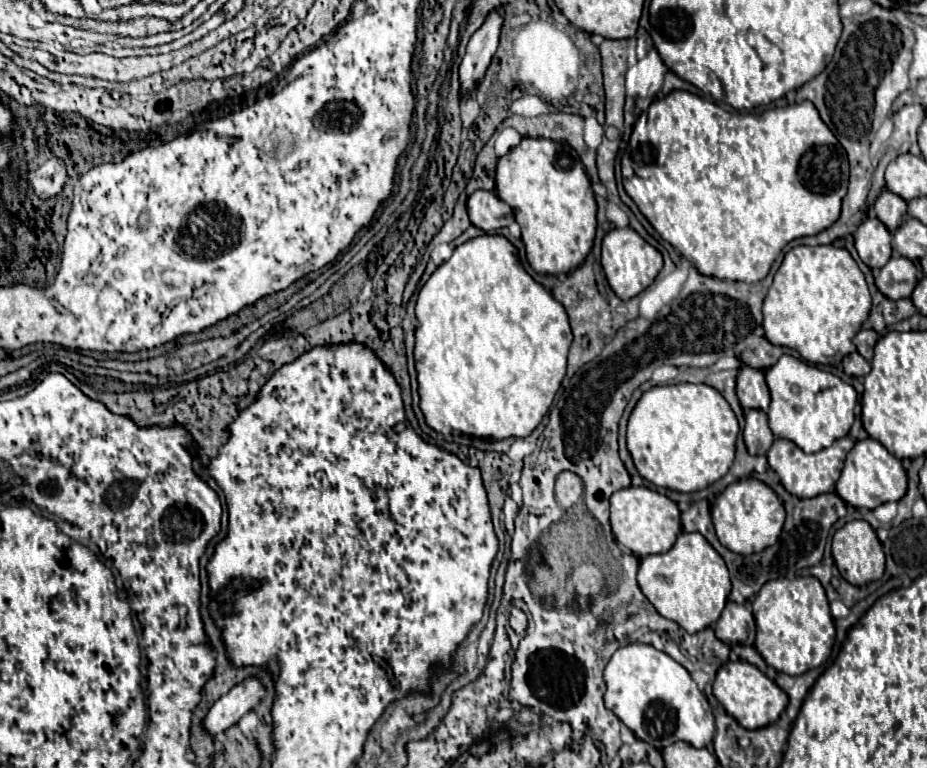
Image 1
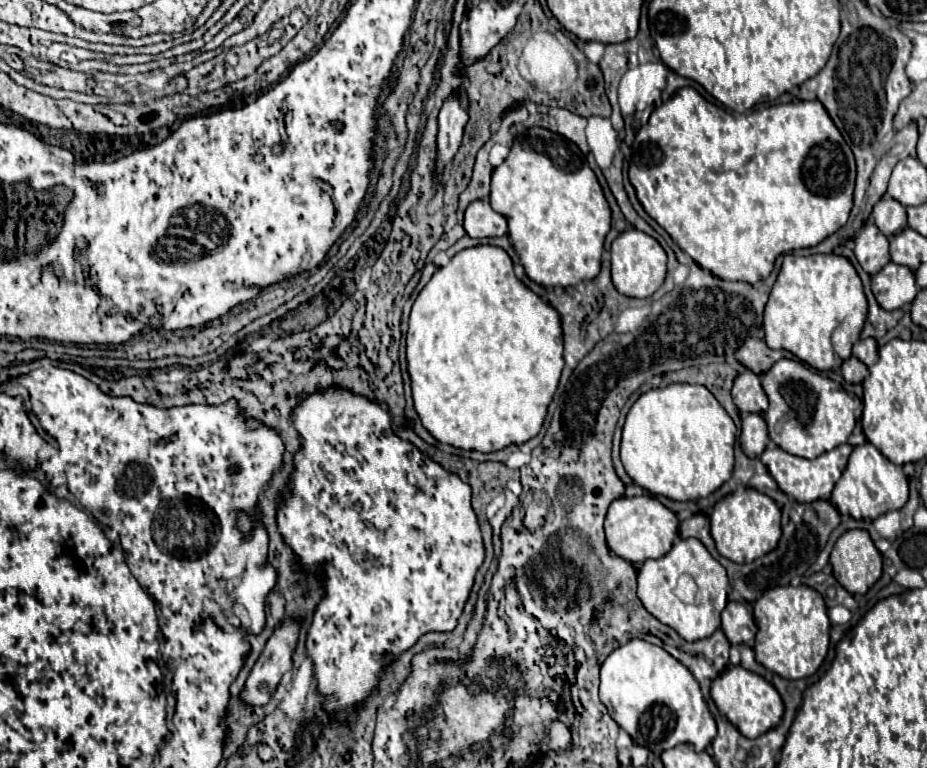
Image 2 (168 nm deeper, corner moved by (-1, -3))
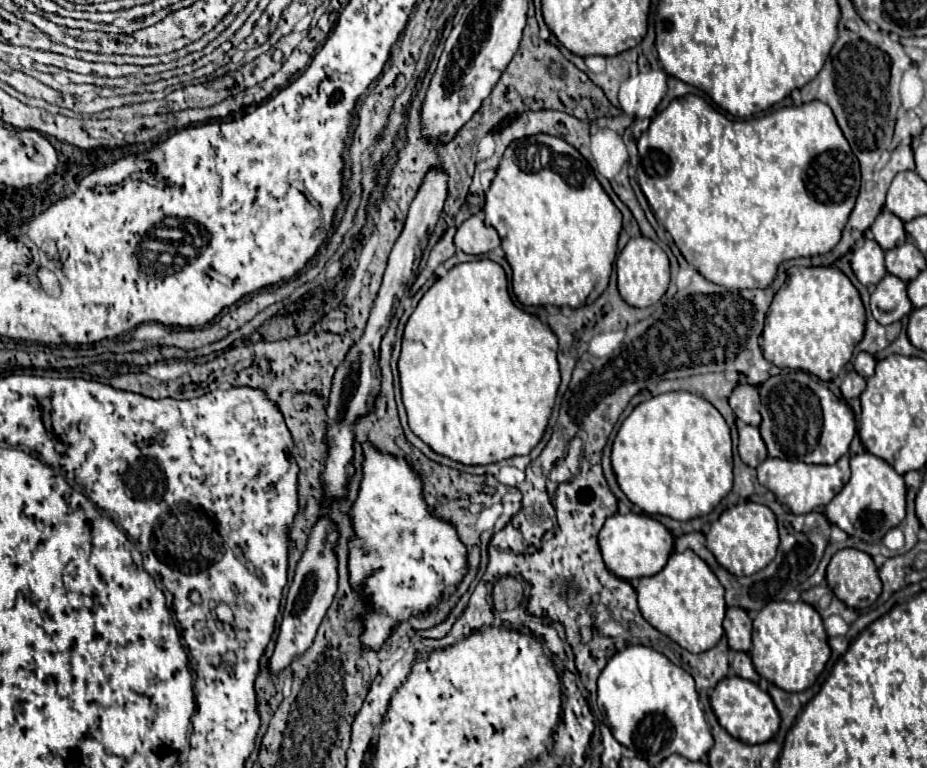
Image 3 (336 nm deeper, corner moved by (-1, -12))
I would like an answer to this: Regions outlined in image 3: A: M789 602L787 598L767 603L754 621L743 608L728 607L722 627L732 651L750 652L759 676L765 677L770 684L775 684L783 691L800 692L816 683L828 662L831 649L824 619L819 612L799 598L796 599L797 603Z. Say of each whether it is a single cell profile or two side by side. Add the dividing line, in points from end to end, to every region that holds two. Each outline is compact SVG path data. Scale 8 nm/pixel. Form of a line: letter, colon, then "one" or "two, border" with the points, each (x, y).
A: two, border (752, 621), (751, 636), (750, 651)

